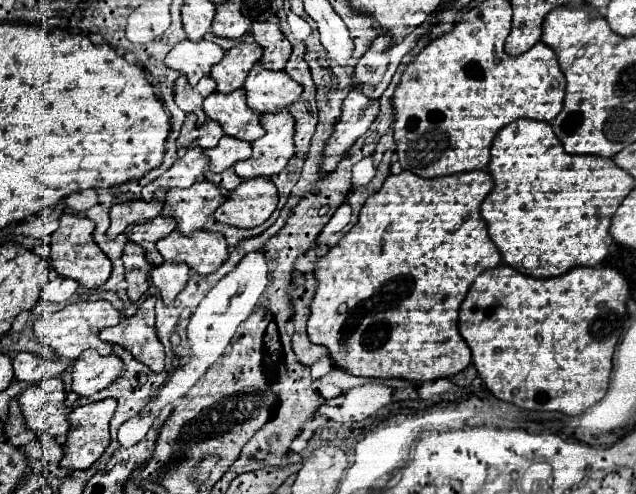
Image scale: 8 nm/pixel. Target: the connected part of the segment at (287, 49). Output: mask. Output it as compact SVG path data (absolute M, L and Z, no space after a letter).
M256 22L252 24L250 34L264 50L260 64L268 70L284 70L290 58L292 46L280 32L280 26L276 22Z

